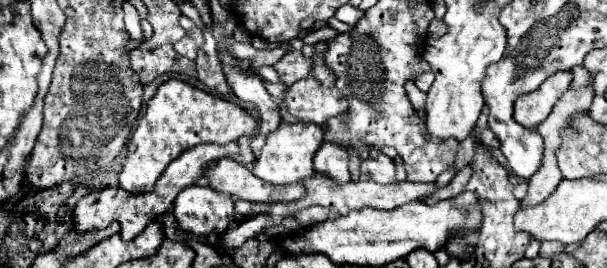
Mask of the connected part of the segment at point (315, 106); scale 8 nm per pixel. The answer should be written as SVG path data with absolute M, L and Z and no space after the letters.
M316 44L314 68L306 80L292 84L286 90L288 112L302 122L324 124L330 116L341 115L348 109L348 102L340 96L334 86L334 76L328 72L322 60L326 44Z

